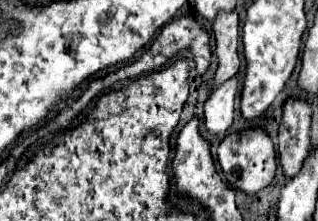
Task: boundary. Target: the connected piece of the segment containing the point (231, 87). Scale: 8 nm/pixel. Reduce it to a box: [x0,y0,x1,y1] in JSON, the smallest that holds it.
[203,79,237,139]

